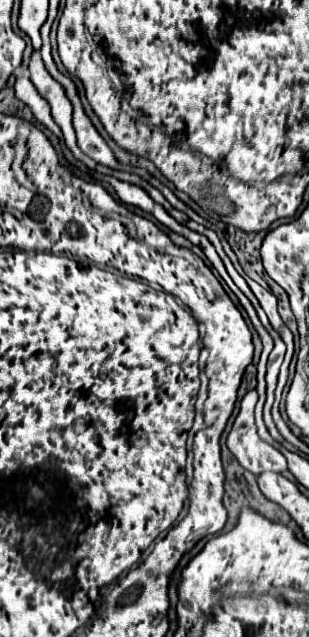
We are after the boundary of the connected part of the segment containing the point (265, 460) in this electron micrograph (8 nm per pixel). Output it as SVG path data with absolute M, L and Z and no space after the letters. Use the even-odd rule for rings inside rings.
M250 389L242 401L240 411L236 415L236 421L232 425L232 431L228 433L226 445L234 459L256 477L266 471L278 471L284 473L288 469L286 457L274 449L272 445L264 443L258 437L256 425L254 425L254 405L256 405L256 389Z

